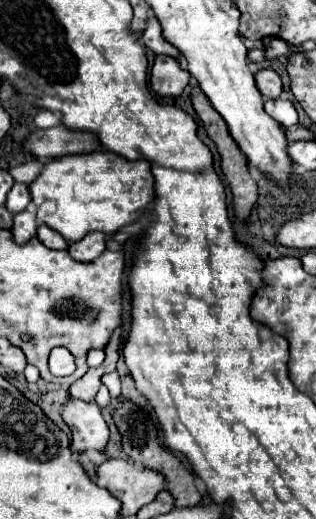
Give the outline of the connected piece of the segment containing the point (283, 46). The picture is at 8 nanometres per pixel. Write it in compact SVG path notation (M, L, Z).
M277 37L273 38L269 49L264 50L264 55L266 59L275 59L276 57L280 55L287 55L289 49L288 49L288 43L286 43L282 39L278 39Z

